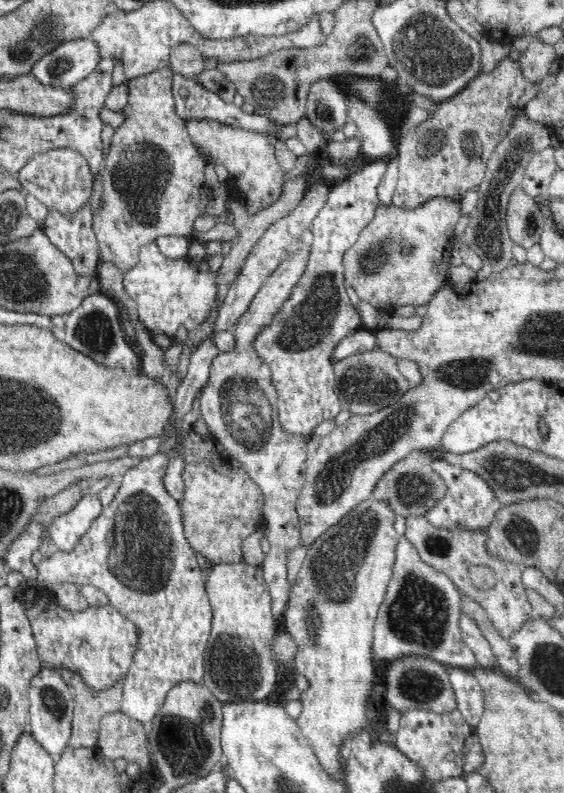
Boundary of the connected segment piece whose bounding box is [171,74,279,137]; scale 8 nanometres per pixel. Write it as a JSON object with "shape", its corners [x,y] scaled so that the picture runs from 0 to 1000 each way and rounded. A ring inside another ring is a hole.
{"shape":[[[307,95],[305,107],[307,125],[310,126],[312,144],[326,153],[332,150],[376,150],[395,154],[404,159],[418,159],[433,164],[449,164],[465,169],[480,169],[489,173],[489,159],[495,156],[479,151],[479,149],[450,142],[436,142],[415,132],[397,129],[385,119],[365,113],[349,101],[326,95]]]}

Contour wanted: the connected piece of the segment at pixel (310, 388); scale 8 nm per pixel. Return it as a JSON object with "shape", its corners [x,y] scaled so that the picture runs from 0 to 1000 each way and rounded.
{"shape":[[[683,202],[645,208],[638,217],[615,223],[601,233],[589,235],[578,257],[553,279],[555,306],[544,335],[514,373],[482,401],[482,406],[450,426],[450,444],[472,455],[480,467],[480,478],[493,497],[493,526],[502,542],[532,551],[553,551],[553,542],[571,532],[582,532],[605,520],[599,498],[596,498],[594,469],[587,446],[592,438],[621,421],[640,416],[640,398],[633,387],[621,382],[610,362],[612,335],[610,319],[628,305],[635,304],[640,290],[656,282],[670,262],[672,251],[667,236],[684,217]]]}

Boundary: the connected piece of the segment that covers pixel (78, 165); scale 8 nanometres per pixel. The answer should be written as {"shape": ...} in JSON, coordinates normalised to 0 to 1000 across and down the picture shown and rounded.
{"shape":[[[98,187],[64,195],[28,223],[44,242],[74,255],[87,266],[101,265],[121,272],[135,265],[144,265],[163,250],[163,216],[156,203],[142,192],[128,187]]]}

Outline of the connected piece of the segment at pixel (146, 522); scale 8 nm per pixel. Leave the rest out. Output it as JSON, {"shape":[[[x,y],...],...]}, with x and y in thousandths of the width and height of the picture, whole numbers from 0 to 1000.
{"shape":[[[312,562],[310,565],[305,565],[301,570],[294,570],[294,573],[278,570],[278,573],[273,573],[268,578],[245,583],[241,589],[223,593],[223,595],[216,598],[213,615],[209,615],[202,631],[199,631],[191,638],[183,641],[181,648],[177,648],[174,651],[176,653],[163,661],[158,671],[149,677],[142,678],[142,683],[138,683],[124,696],[115,696],[105,691],[94,691],[87,701],[74,704],[69,706],[69,710],[64,711],[62,731],[69,741],[82,744],[85,748],[92,748],[92,739],[96,739],[96,736],[113,736],[113,734],[124,734],[138,739],[160,738],[176,741],[188,753],[188,760],[199,763],[213,772],[213,774],[218,774],[220,779],[229,779],[236,787],[243,789],[243,799],[246,799],[243,802],[243,818],[239,820],[232,837],[234,842],[227,845],[227,851],[222,852],[218,860],[215,897],[238,907],[245,907],[246,909],[252,908],[259,912],[264,912],[266,908],[280,900],[280,895],[284,895],[291,885],[294,885],[298,870],[305,870],[305,868],[316,865],[319,860],[337,859],[356,861],[360,859],[360,852],[363,850],[365,815],[376,792],[376,765],[372,765],[363,735],[360,734],[356,719],[349,710],[349,705],[346,704],[348,699],[340,696],[340,690],[337,690],[324,673],[324,656],[317,634],[293,619],[282,608],[294,595],[294,589],[298,589],[298,585],[303,583],[303,578],[321,575],[321,573],[317,573],[319,567],[321,565]]]}

